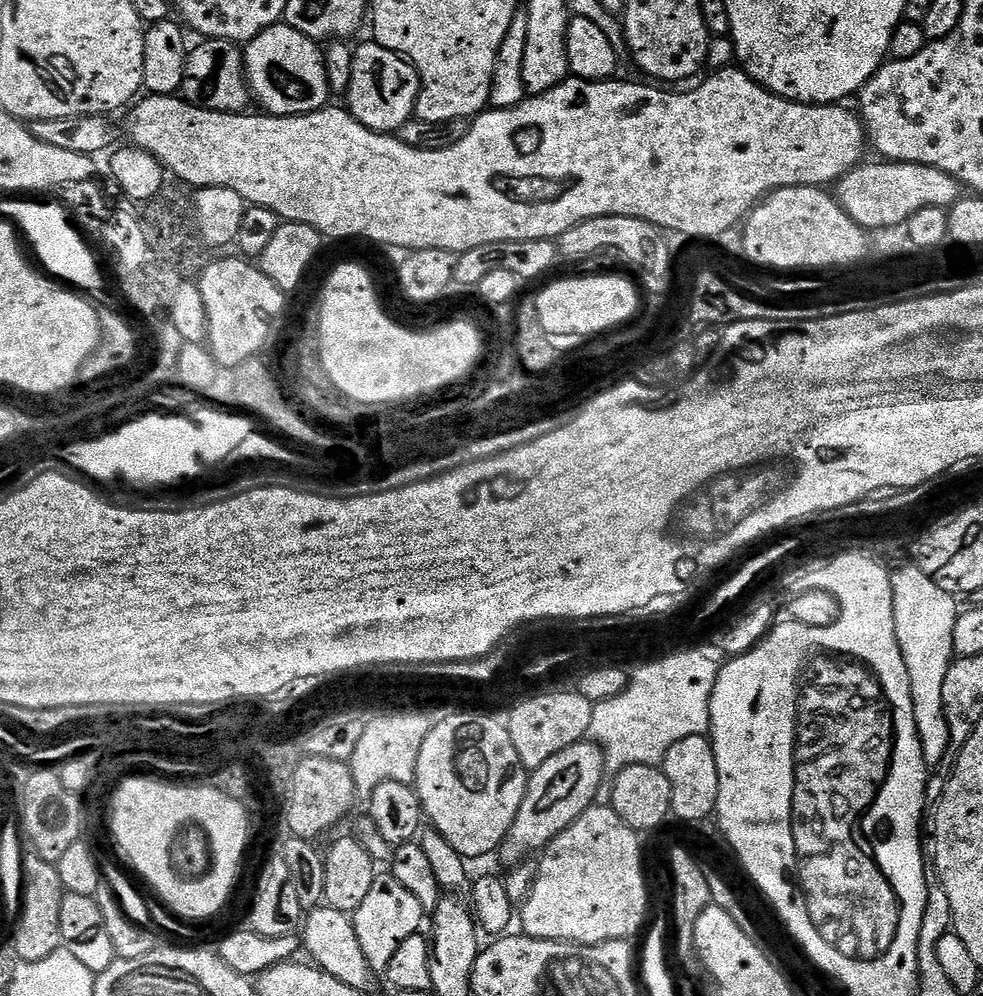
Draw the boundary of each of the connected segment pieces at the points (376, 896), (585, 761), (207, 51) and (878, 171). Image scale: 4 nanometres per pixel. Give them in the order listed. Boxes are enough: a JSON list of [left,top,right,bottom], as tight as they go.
[[351,874,426,973],[502,742,606,862],[180,38,250,113],[834,163,962,230]]

